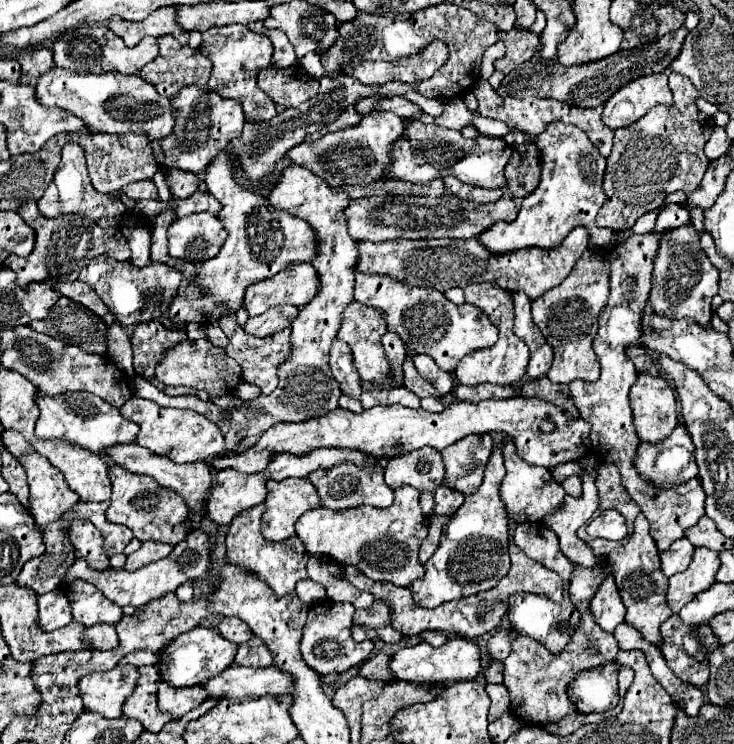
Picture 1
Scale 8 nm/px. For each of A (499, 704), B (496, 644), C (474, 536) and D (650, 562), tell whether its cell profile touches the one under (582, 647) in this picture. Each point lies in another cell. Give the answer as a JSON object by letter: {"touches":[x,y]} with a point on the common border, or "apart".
{"A":{"touches":[509,695]},"B":{"touches":[511,648]},"C":"apart","D":{"touches":[609,566]}}

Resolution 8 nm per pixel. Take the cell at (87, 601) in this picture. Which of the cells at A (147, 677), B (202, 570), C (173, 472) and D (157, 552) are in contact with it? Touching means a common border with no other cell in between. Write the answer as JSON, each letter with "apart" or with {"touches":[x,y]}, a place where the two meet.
{"A":"apart","B":{"touches":[96,589]},"C":"apart","D":"apart"}

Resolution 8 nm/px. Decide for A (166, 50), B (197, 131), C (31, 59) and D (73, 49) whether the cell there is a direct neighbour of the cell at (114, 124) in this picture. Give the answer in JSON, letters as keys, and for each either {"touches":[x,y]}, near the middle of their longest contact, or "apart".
{"A":{"touches":[154,87]},"B":{"touches":[173,125]},"C":{"touches":[41,75]},"D":{"touches":[97,73]}}

